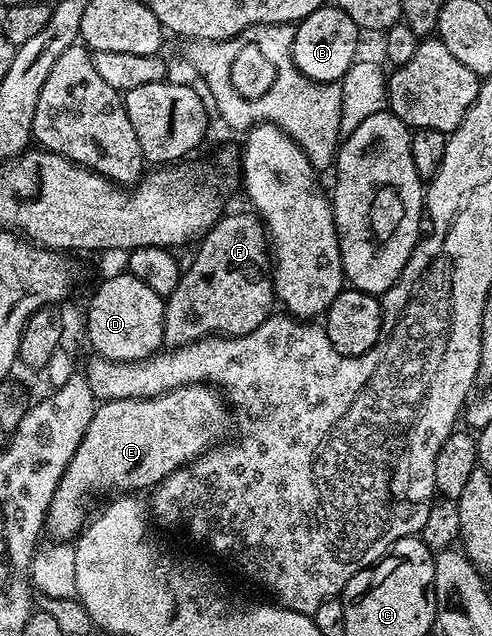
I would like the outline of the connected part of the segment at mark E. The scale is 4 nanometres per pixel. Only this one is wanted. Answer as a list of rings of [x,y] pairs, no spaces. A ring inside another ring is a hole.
[[[203,384],[167,389],[158,397],[136,397],[100,402],[93,410],[91,423],[87,423],[87,431],[63,479],[57,484],[57,490],[51,499],[51,507],[45,514],[44,528],[53,536],[50,538],[61,543],[69,543],[80,534],[87,521],[85,500],[88,499],[89,492],[133,495],[138,492],[136,489],[149,491],[164,477],[171,475],[176,469],[182,469],[183,466],[201,456],[214,444],[213,432],[217,429],[217,397],[219,401],[216,388]]]

